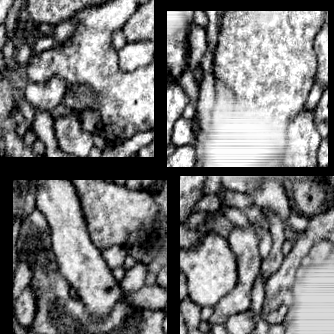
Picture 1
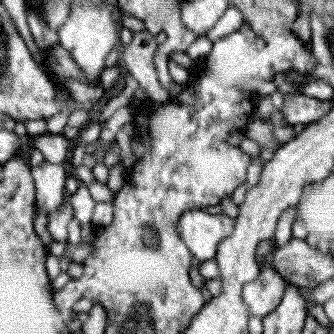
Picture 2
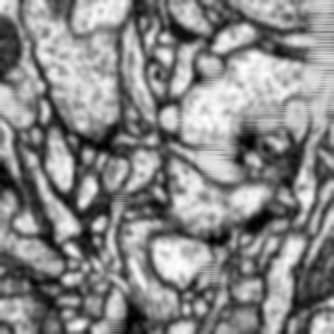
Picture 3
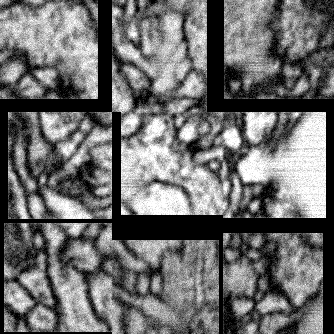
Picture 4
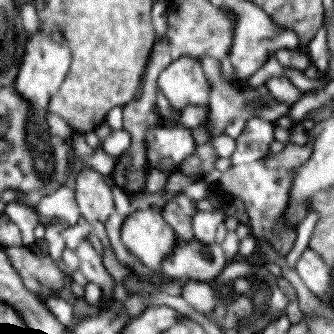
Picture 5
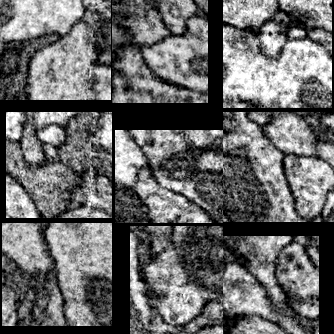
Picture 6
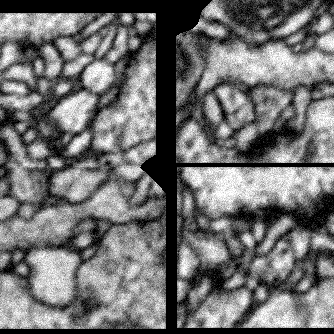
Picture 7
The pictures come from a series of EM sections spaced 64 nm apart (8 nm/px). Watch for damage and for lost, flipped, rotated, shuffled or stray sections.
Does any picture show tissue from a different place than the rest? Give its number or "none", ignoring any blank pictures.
6

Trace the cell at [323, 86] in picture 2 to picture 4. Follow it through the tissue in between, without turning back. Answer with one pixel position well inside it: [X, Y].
[10, 71]

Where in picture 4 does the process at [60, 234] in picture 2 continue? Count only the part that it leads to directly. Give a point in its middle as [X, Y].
[253, 169]

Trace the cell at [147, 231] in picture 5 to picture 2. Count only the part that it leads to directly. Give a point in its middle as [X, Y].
[201, 232]

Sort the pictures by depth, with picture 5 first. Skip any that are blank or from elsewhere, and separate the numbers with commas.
5, 1, 3, 4, 7, 2

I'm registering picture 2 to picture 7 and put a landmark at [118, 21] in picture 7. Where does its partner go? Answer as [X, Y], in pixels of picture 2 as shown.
[84, 267]

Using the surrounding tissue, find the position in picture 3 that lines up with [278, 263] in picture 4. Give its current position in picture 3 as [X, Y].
[47, 303]

